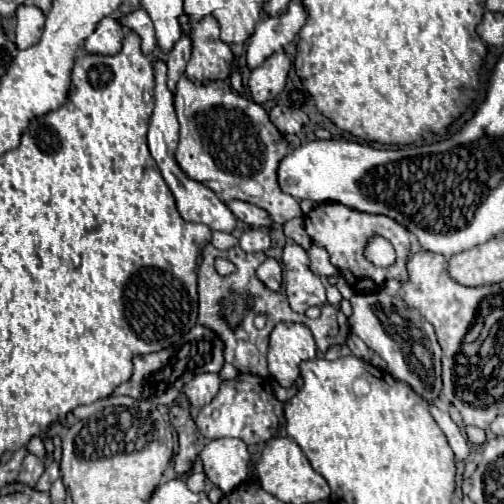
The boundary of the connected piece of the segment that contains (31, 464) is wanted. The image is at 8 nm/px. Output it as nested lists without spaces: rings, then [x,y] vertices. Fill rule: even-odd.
[[[28,454],[26,460],[22,462],[22,470],[20,470],[18,480],[24,482],[24,484],[28,484],[28,486],[36,486],[38,478],[42,476],[42,472],[44,472],[44,462],[42,462],[42,458],[38,458],[38,456],[34,456],[34,454]]]

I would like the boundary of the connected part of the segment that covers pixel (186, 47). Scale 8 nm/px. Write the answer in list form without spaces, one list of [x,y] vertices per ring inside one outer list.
[[[180,16],[180,24],[184,30],[182,40],[178,40],[178,44],[172,48],[172,52],[168,54],[166,66],[168,66],[168,90],[174,92],[176,90],[176,82],[178,78],[184,74],[186,62],[190,60],[190,50],[192,50],[192,42],[190,42],[190,26],[188,26],[188,16]]]

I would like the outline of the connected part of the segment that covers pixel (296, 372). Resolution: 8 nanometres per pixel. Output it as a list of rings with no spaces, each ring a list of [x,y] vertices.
[[[276,324],[270,332],[268,370],[276,382],[290,388],[300,376],[300,362],[316,358],[316,344],[304,324]]]

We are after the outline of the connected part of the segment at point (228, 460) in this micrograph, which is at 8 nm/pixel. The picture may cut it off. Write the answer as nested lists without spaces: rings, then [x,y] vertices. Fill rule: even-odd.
[[[218,438],[206,442],[200,452],[204,474],[224,494],[248,480],[248,448],[240,438]]]

